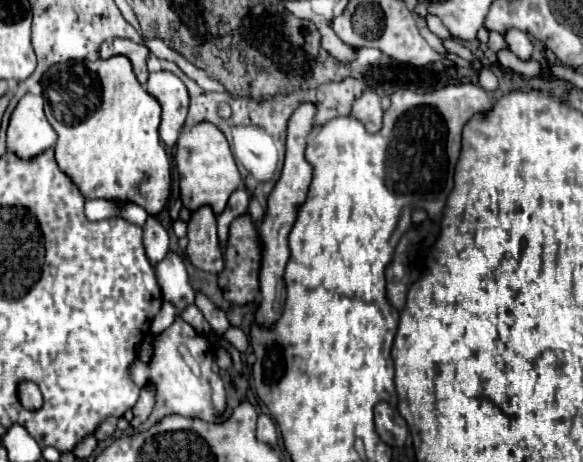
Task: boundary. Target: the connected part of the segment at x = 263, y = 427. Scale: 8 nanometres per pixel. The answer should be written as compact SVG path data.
M260 414L260 416L258 416L256 436L258 436L258 440L262 440L262 442L266 442L266 444L270 444L270 446L276 444L278 432L276 432L276 426L274 426L274 422L272 422L270 416L266 416L266 414Z

